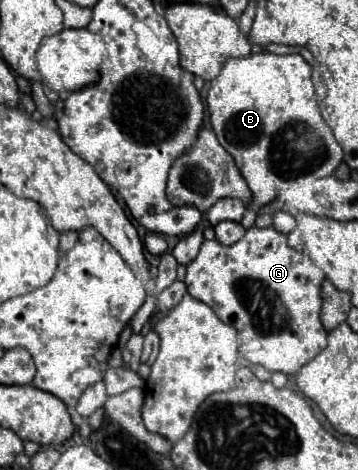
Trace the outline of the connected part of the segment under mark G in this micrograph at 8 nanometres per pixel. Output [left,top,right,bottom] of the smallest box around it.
[186,228,326,374]

